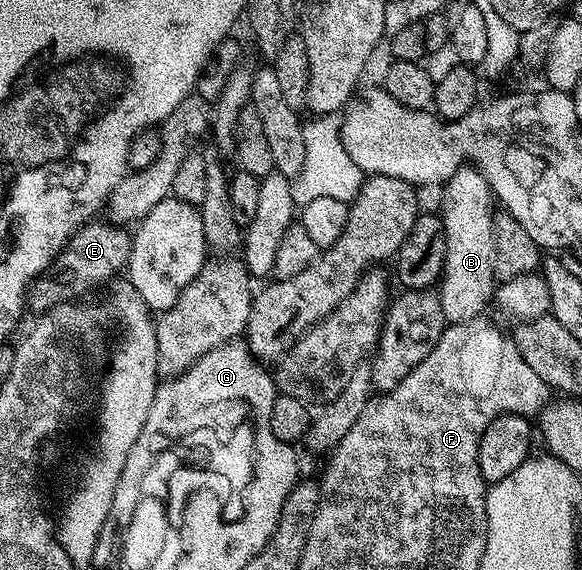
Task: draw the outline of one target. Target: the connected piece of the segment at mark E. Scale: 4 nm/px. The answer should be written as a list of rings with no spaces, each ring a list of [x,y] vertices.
[[[96,223],[83,224],[68,239],[61,252],[52,259],[52,265],[32,281],[26,297],[26,308],[29,313],[49,312],[59,304],[79,301],[84,298],[80,296],[94,291],[99,284],[106,283],[108,279],[111,281],[117,274],[125,271],[132,249],[132,232],[119,224]]]

